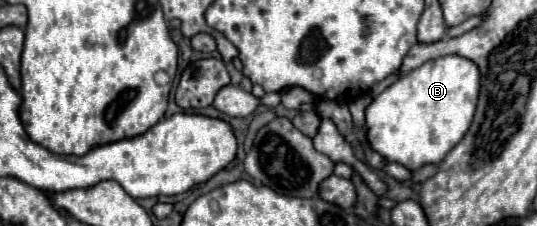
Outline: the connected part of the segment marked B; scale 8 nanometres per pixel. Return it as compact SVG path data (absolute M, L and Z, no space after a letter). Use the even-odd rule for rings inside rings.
M442 56L424 62L422 66L400 76L392 86L388 86L380 96L376 96L366 106L364 120L366 120L368 146L376 150L382 158L398 162L408 170L418 170L424 164L440 164L446 158L446 154L468 132L478 102L478 90L480 90L480 72L472 60L462 56Z

